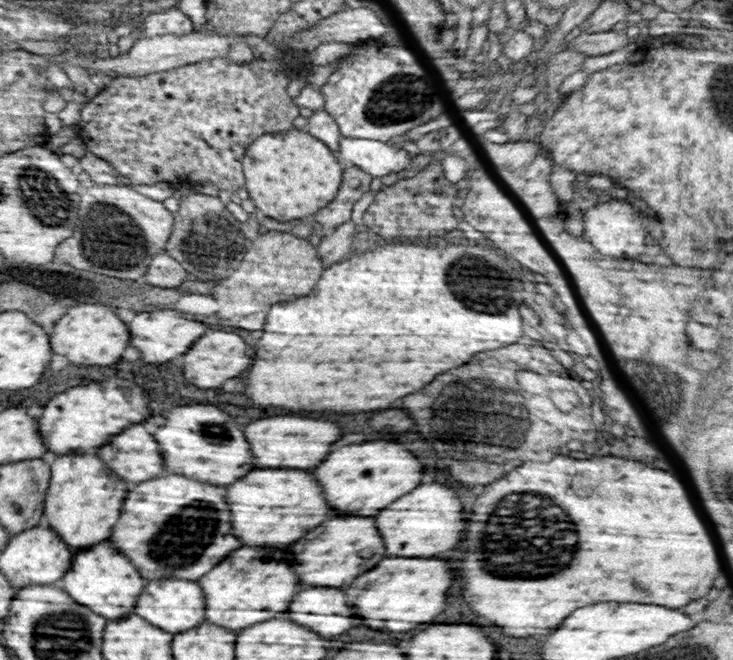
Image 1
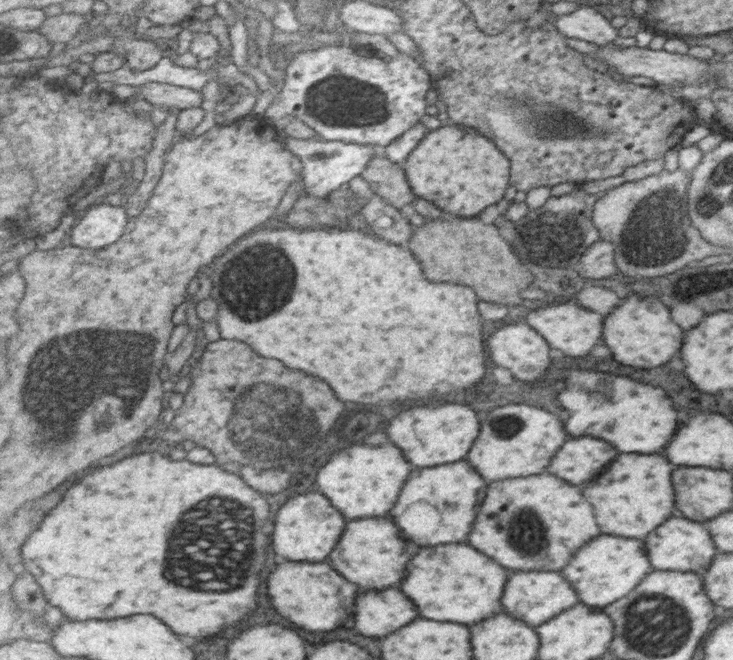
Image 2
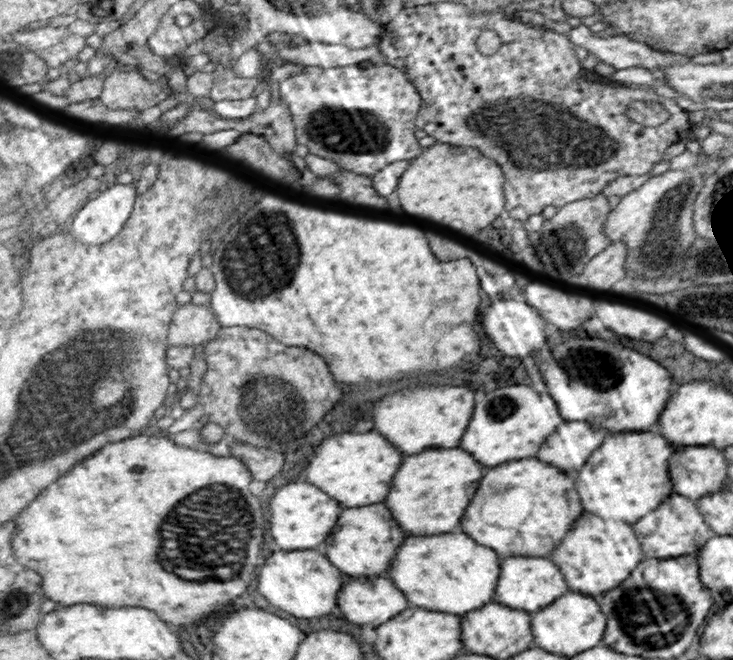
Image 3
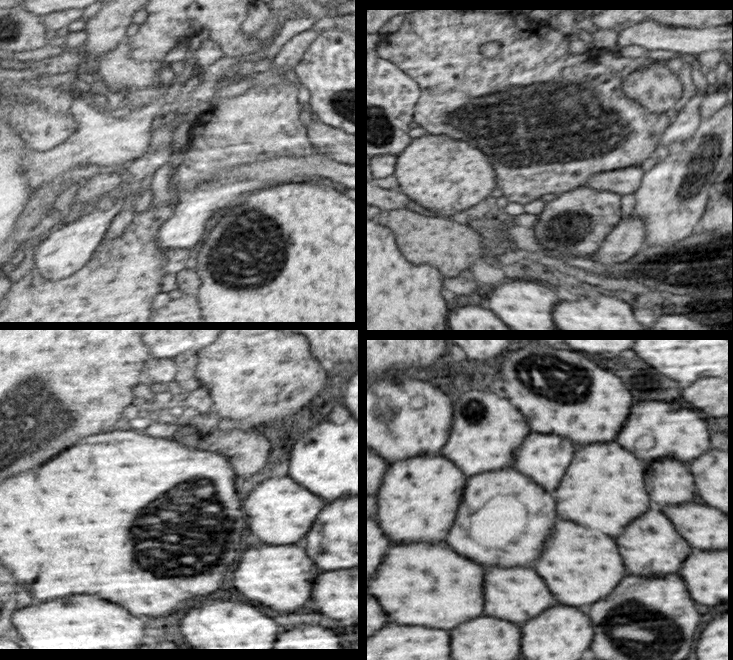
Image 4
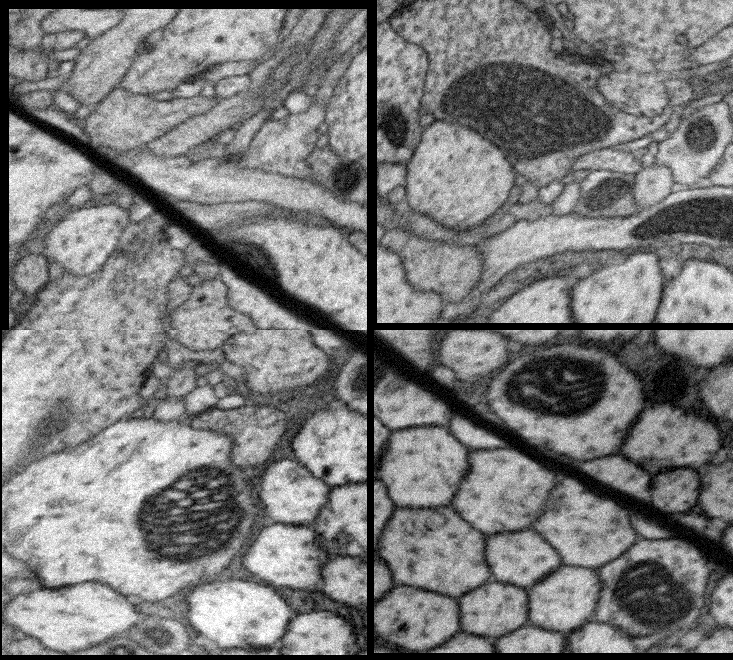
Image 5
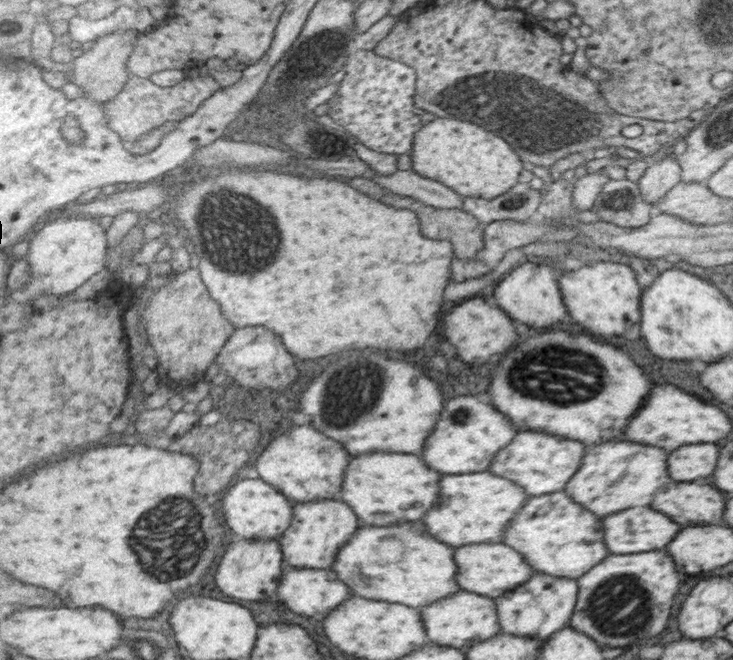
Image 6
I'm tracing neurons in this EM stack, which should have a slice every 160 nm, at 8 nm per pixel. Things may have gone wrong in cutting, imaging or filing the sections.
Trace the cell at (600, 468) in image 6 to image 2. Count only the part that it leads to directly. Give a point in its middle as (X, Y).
(635, 495)

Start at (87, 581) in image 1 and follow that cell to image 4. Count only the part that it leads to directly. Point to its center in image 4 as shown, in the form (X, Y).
(581, 566)

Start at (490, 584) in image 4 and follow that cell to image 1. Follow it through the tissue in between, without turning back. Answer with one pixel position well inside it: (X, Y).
(176, 605)

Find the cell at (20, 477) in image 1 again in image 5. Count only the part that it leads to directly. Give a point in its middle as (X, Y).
(677, 491)

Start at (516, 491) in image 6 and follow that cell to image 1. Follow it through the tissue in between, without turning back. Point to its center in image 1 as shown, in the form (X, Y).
(171, 528)

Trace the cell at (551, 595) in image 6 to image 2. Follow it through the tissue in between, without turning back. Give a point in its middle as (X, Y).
(576, 638)

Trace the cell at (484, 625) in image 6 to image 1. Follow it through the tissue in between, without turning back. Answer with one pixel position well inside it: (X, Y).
(204, 652)

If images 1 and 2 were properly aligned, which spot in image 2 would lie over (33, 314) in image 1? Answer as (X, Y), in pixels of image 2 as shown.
(712, 321)

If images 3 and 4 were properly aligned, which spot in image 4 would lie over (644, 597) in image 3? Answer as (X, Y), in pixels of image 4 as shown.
(639, 616)

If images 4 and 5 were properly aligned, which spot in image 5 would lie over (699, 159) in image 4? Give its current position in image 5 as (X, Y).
(693, 143)

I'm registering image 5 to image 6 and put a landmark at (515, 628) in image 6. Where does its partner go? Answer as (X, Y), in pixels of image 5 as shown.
(535, 612)

